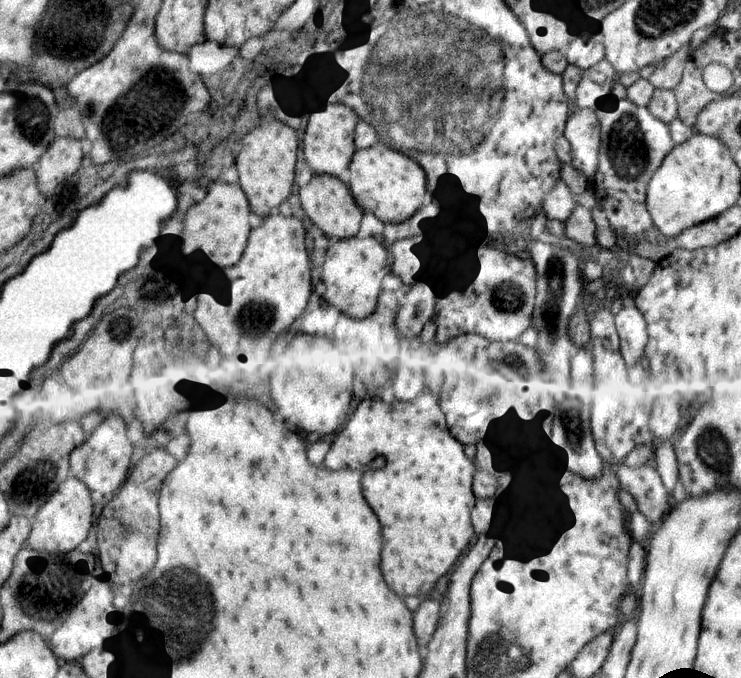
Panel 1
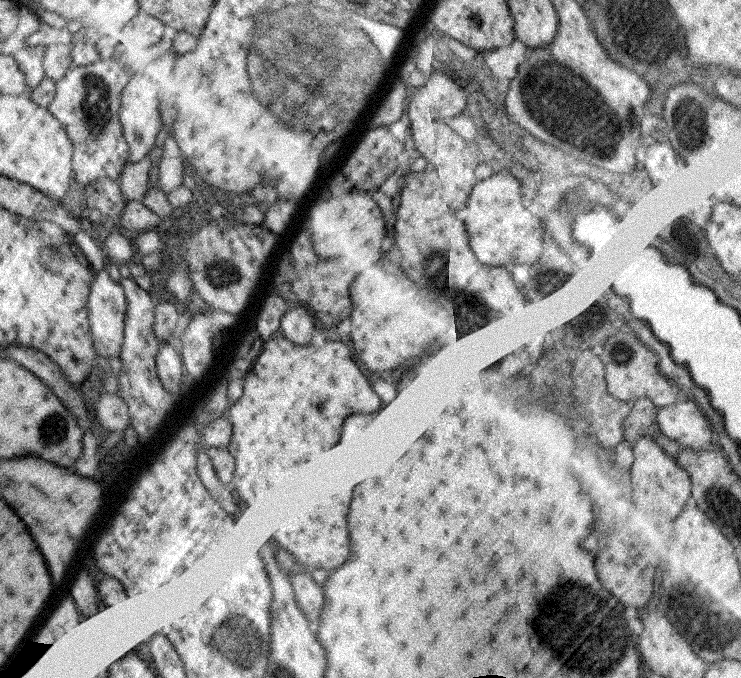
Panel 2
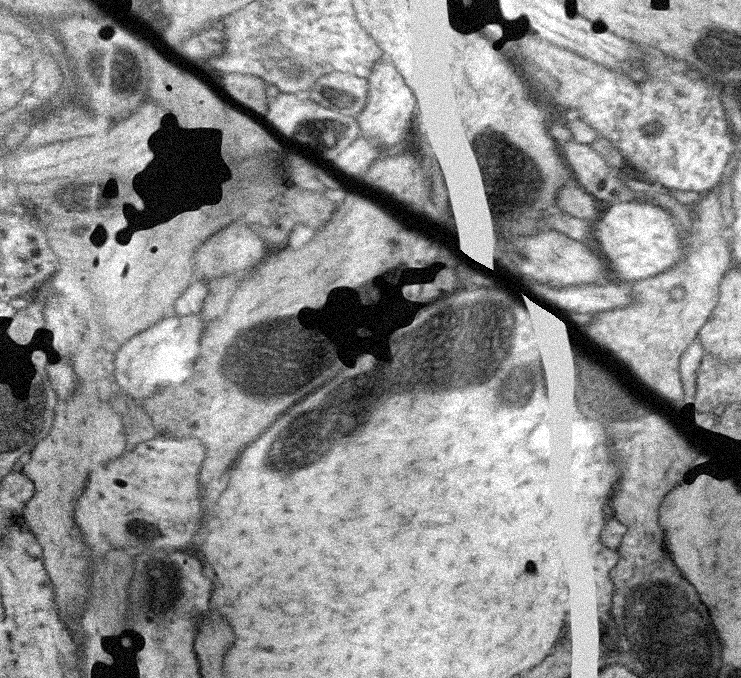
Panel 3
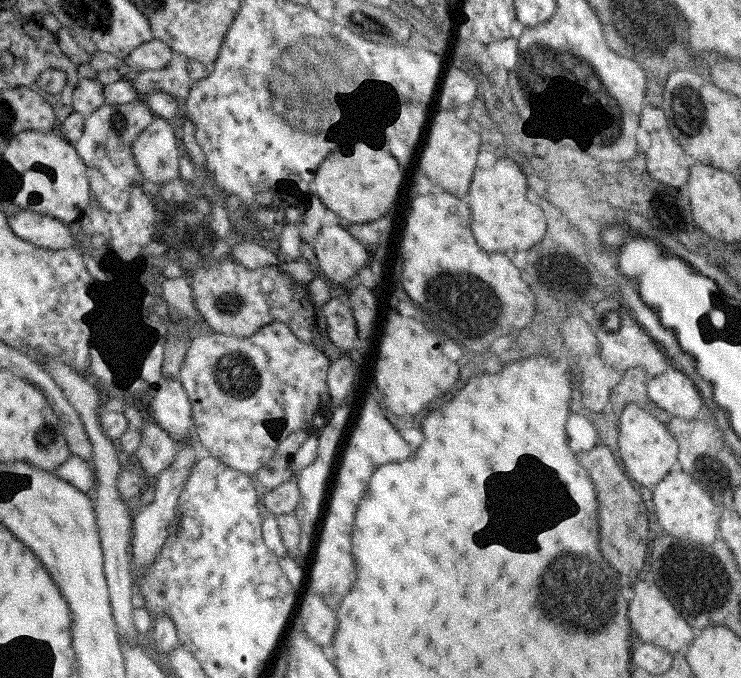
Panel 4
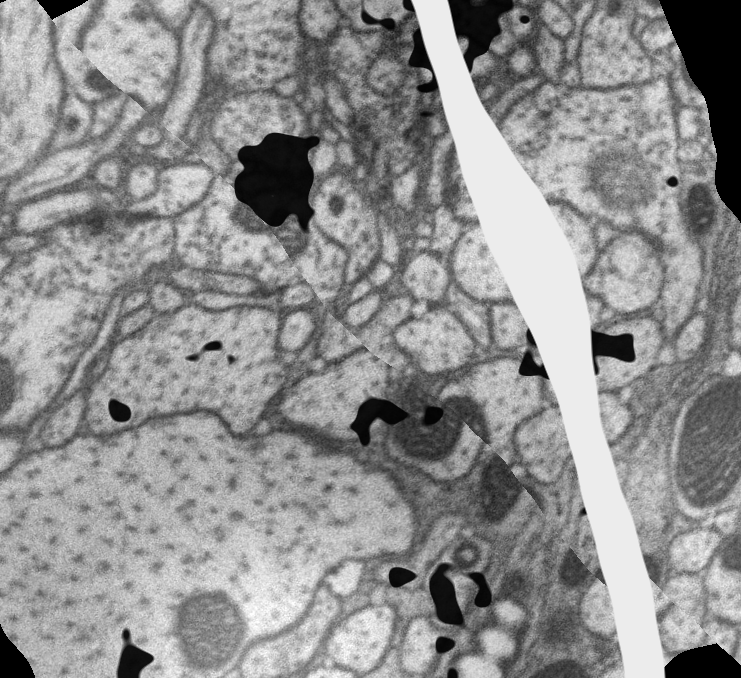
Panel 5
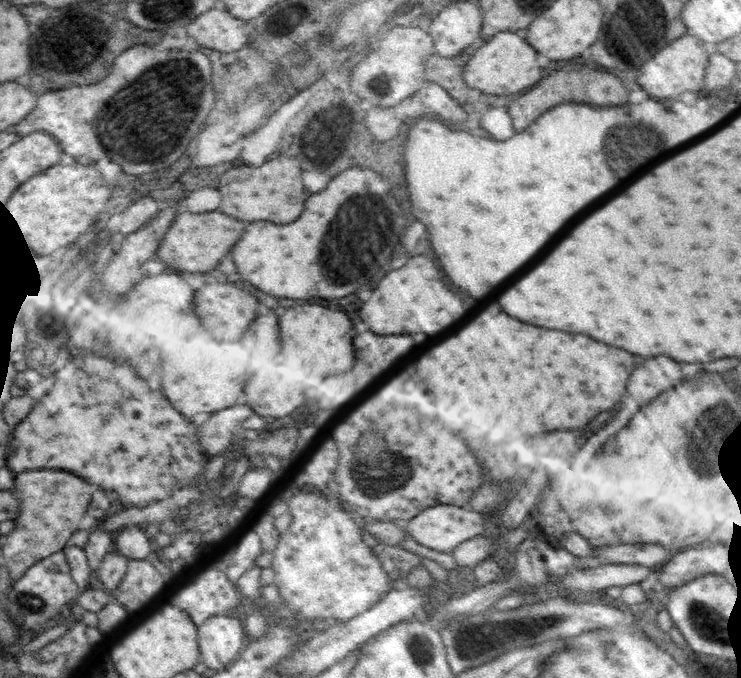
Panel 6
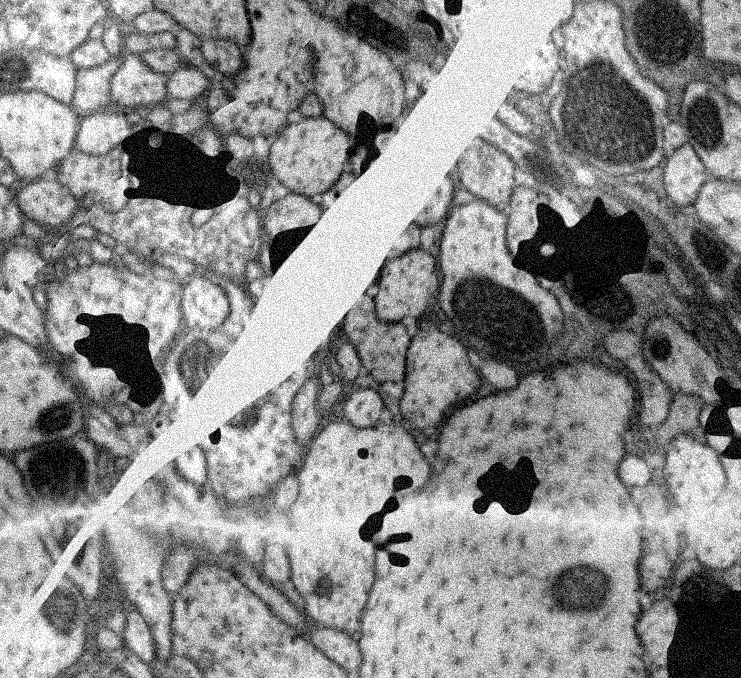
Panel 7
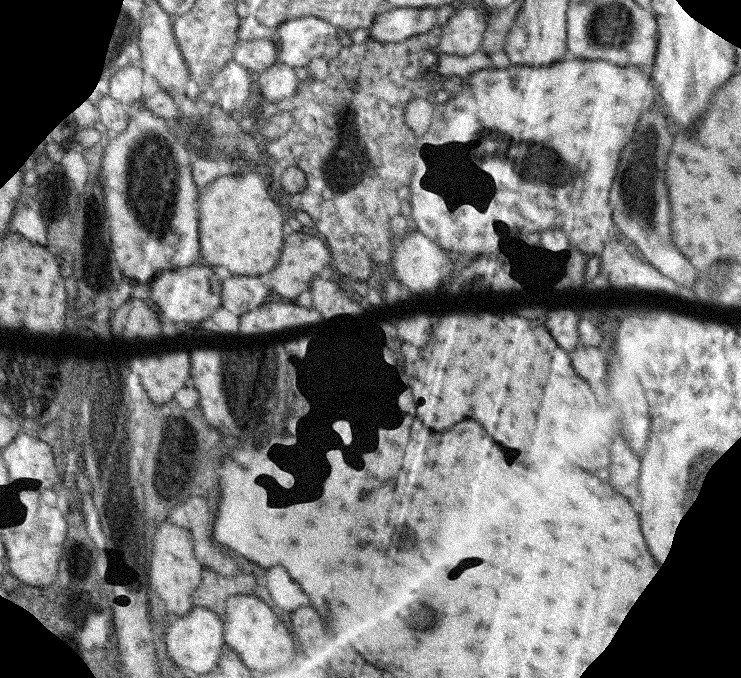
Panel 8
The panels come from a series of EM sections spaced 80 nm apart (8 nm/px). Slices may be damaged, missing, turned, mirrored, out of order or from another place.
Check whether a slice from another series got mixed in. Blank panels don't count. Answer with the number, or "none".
3

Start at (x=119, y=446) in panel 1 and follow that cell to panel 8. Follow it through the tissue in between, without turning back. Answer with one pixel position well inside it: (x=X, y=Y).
(x=257, y=632)

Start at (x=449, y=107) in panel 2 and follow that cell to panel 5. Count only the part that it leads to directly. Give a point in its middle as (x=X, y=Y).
(x=690, y=336)

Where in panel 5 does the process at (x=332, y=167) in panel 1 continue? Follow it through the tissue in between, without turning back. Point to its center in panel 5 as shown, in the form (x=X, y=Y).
(x=627, y=273)

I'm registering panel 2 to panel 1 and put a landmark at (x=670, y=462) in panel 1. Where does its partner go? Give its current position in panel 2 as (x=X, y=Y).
(x=96, y=452)

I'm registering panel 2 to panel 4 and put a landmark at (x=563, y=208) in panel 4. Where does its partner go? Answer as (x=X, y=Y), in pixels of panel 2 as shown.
(x=565, y=218)

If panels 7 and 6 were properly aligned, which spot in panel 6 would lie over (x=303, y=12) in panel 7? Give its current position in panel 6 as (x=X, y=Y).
(x=58, y=404)

